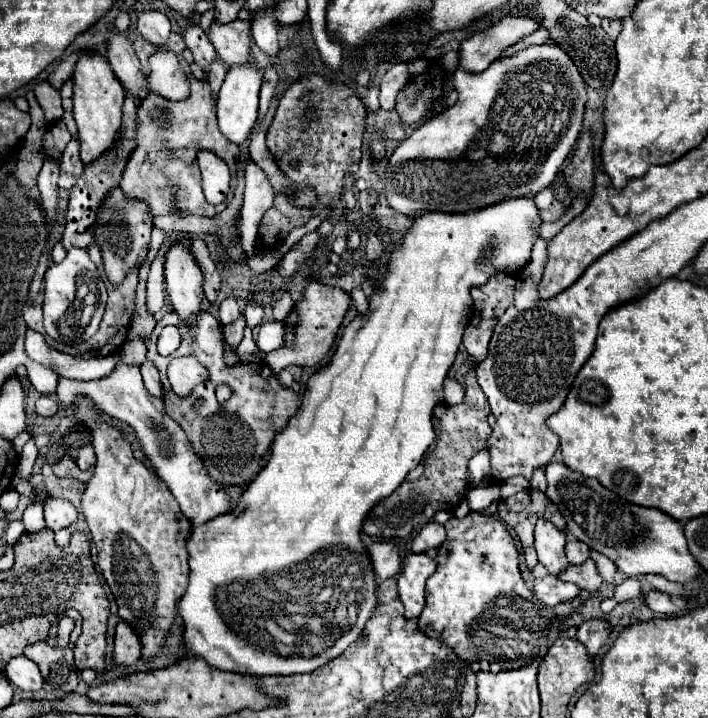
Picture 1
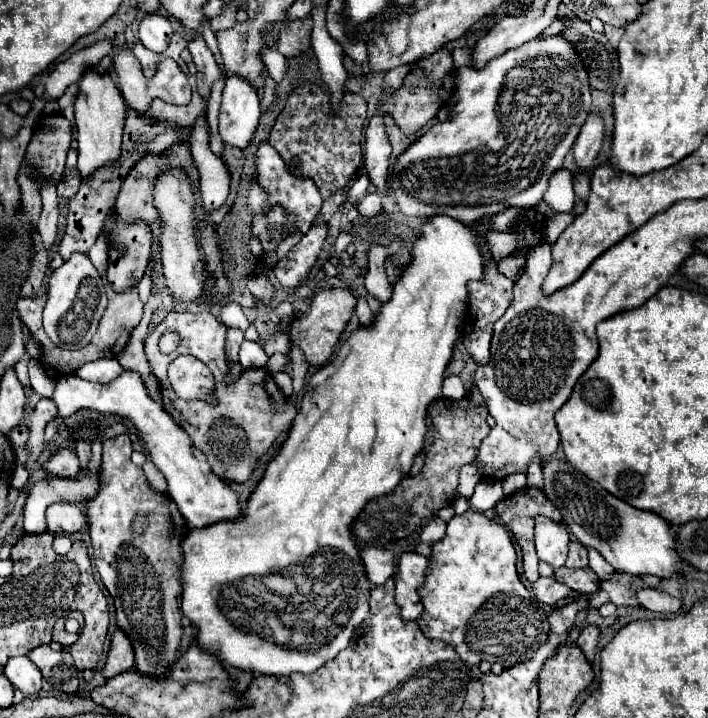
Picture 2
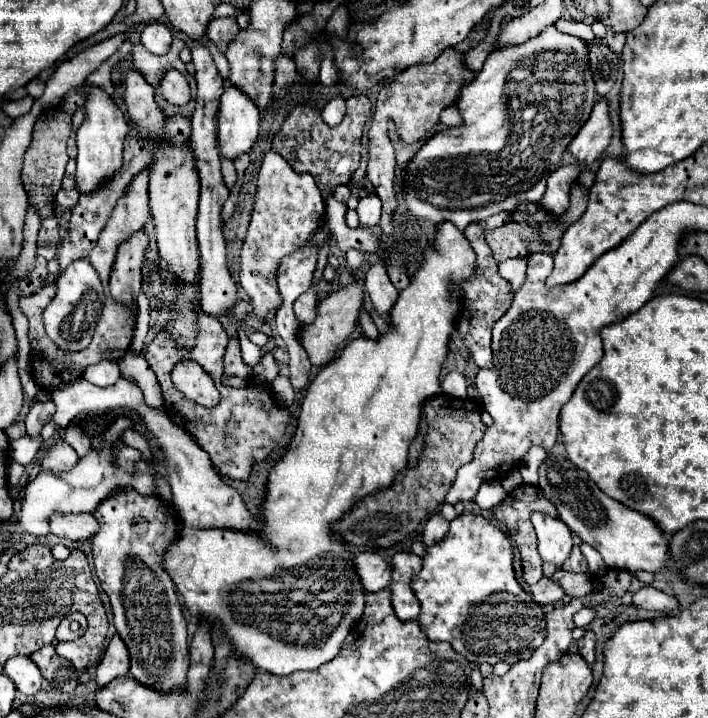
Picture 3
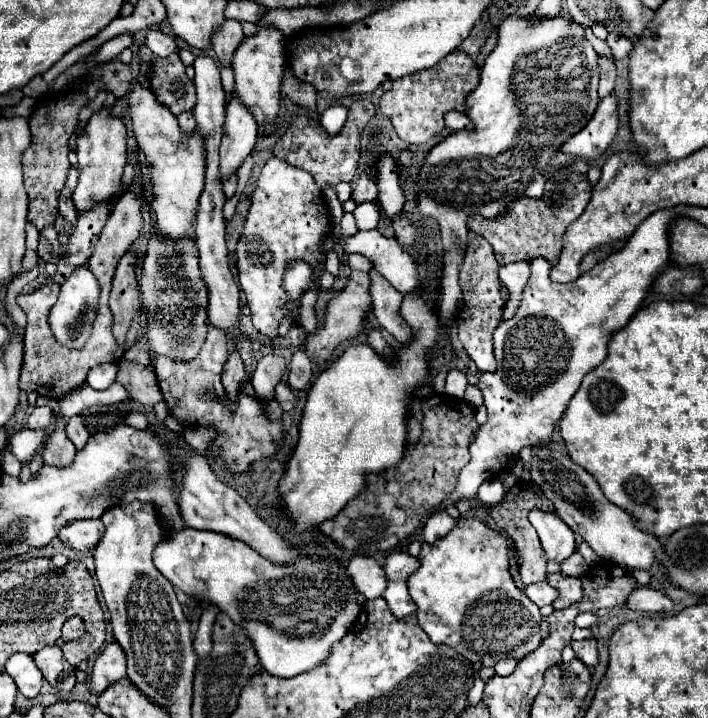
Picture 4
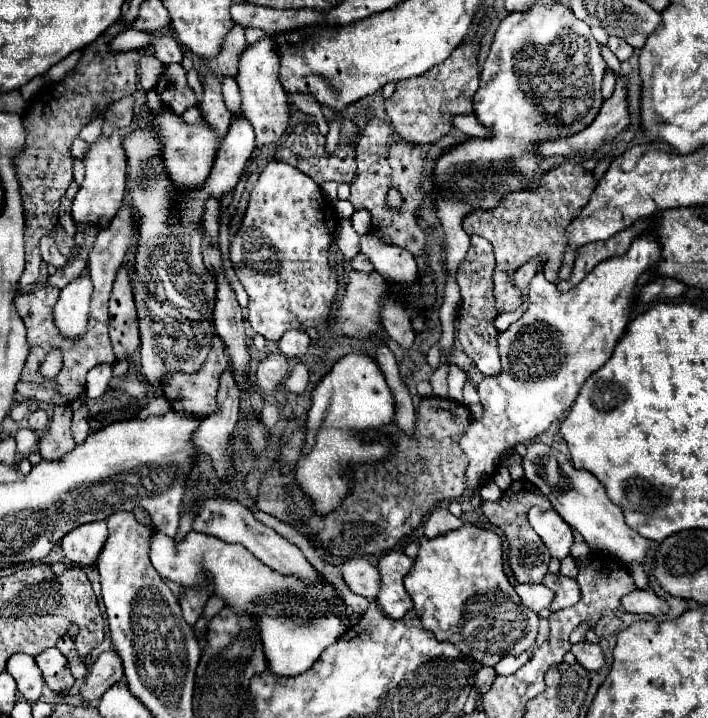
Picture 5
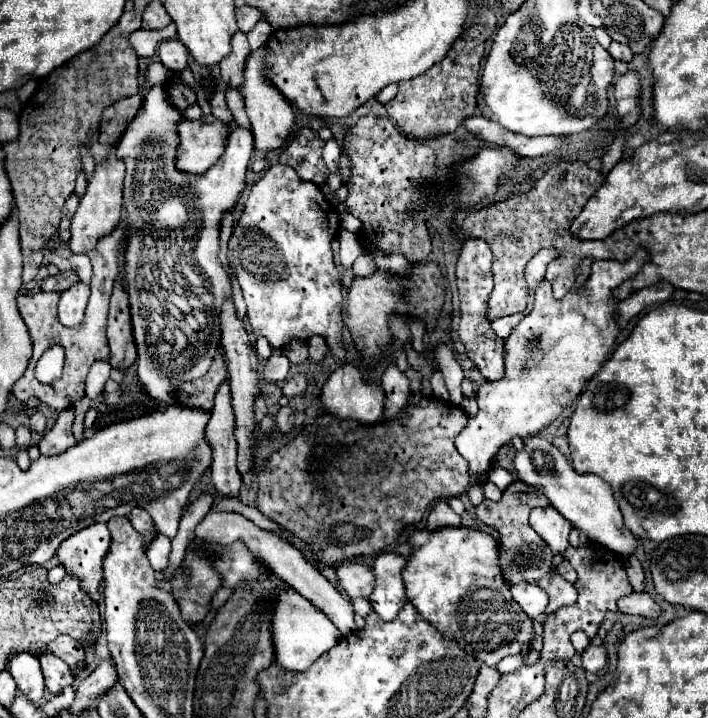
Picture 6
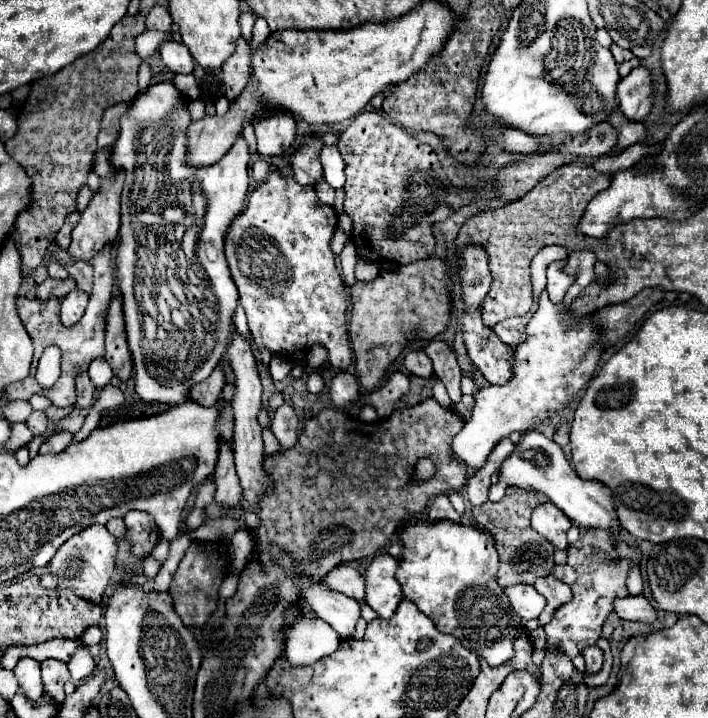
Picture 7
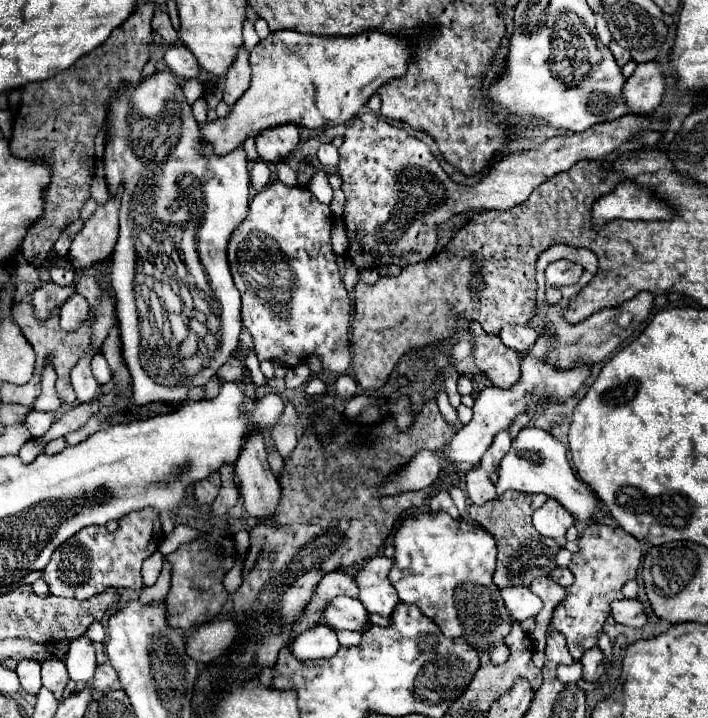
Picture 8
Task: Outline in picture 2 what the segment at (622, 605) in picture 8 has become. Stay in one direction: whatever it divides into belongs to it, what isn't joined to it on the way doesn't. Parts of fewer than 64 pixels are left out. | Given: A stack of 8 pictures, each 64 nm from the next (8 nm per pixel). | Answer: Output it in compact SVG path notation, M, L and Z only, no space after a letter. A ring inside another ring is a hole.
M642 588L636 592L640 606L644 606L650 612L660 614L676 614L682 608L682 600L658 590L658 588Z

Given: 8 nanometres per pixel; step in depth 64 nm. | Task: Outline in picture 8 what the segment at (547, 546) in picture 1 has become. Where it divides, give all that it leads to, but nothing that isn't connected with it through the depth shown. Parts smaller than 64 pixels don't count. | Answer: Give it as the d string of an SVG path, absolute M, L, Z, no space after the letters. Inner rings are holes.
M550 498L544 506L540 506L540 508L534 512L532 520L534 520L534 528L536 528L540 534L556 540L560 546L566 546L564 534L566 534L566 530L574 524L574 516L570 516L570 514L566 512L566 508L562 508L556 500Z

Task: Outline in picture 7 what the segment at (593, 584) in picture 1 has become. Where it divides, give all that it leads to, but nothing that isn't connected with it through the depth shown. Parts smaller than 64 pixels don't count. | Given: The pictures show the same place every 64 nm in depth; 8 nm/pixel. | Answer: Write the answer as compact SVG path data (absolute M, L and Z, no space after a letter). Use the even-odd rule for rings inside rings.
M548 574L548 576L544 576L544 578L538 578L536 582L534 582L534 588L548 600L548 604L546 604L546 608L542 610L542 614L540 614L540 624L544 626L550 618L552 618L552 614L562 606L562 604L566 604L570 598L572 598L572 588L568 586L568 584L564 584L564 582L560 582L560 580L556 580L552 574Z

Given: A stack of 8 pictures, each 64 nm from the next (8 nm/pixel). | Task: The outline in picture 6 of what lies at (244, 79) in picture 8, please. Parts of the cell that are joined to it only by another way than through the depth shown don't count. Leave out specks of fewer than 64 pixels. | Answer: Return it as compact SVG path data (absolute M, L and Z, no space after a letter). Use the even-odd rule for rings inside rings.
M236 30L236 34L230 40L230 44L232 44L232 52L218 66L220 66L220 74L222 74L224 82L230 84L230 86L234 86L234 88L238 88L242 84L244 62L248 58L250 46L248 46L246 34L240 32L240 30Z

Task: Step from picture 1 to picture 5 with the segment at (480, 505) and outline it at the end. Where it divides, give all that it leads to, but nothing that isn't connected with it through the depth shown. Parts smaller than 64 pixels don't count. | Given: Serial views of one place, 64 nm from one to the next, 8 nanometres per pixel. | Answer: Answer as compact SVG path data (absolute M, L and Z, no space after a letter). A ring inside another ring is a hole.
M485 481L478 490L482 500L498 500L502 496L502 490L498 488L498 484L493 484L491 481Z

